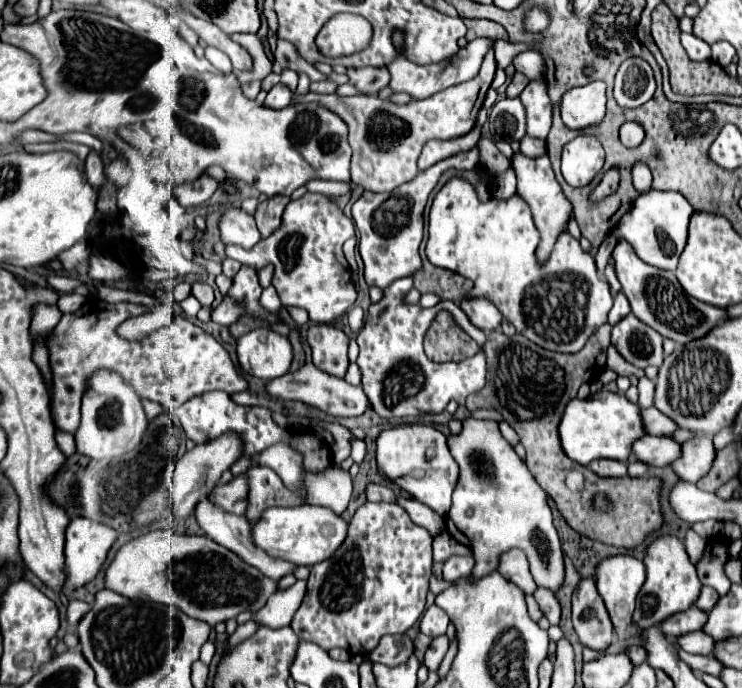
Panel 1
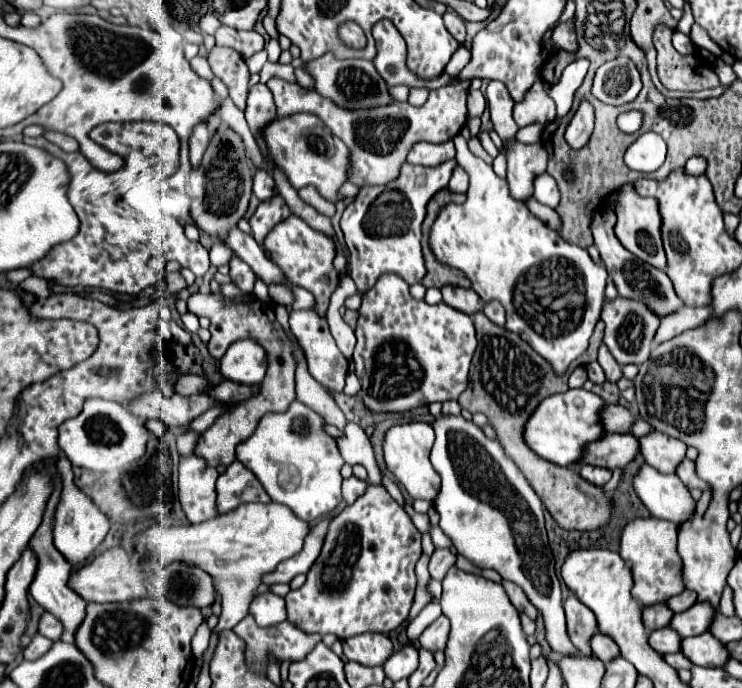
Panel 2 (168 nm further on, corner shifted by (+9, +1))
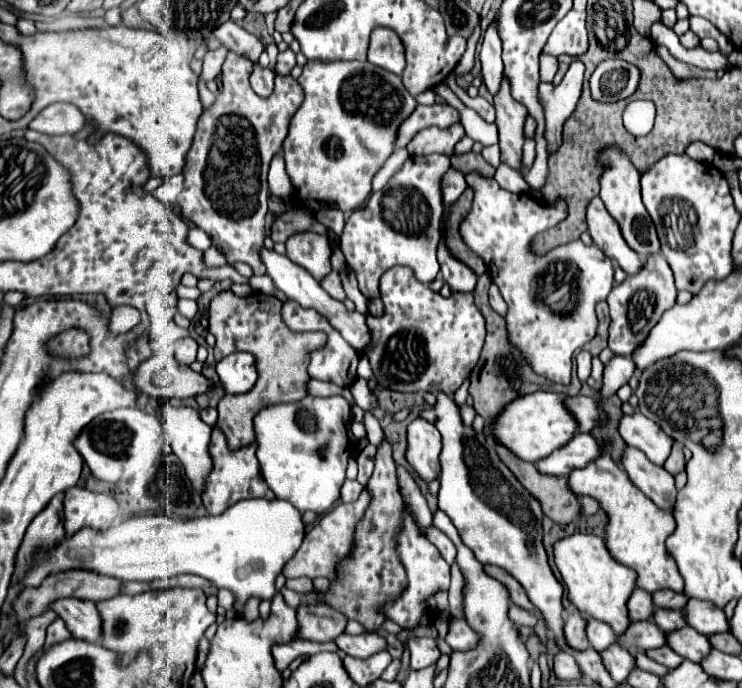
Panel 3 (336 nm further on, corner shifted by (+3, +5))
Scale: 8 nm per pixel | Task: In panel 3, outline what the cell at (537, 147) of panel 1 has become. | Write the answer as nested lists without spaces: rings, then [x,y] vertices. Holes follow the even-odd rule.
[[[493,20],[485,32],[483,46],[481,46],[481,66],[483,66],[483,80],[491,94],[499,90],[503,78],[503,62],[501,62],[501,38],[497,32],[497,20]]]

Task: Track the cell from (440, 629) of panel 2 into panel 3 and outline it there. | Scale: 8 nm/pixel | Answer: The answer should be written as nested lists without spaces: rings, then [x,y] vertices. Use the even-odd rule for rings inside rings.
[[[453,618],[451,620],[451,630],[445,638],[453,650],[473,650],[479,644],[479,634],[475,634],[471,630],[471,626],[467,626],[465,620]]]

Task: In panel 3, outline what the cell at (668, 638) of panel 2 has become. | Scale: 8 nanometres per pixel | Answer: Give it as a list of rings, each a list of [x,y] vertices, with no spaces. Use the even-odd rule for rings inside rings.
[[[647,620],[647,622],[631,622],[631,626],[627,628],[627,634],[621,634],[617,638],[617,642],[625,648],[625,650],[651,650],[651,648],[659,648],[667,644],[667,636],[665,632],[661,632],[655,622]]]

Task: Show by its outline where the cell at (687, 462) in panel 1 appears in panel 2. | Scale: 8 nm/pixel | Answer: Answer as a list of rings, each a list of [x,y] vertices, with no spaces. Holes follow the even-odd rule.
[[[653,432],[649,436],[639,438],[641,454],[649,466],[663,474],[675,474],[677,466],[685,458],[687,446],[677,438],[669,438],[661,432]]]

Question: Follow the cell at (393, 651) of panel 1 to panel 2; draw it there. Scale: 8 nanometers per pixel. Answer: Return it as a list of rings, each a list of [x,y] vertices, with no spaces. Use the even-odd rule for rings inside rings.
[[[359,634],[343,640],[343,652],[349,660],[363,666],[381,666],[393,654],[393,642],[385,634]]]

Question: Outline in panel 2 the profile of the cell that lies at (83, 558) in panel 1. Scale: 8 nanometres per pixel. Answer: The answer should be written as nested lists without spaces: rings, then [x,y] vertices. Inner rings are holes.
[[[59,454],[55,462],[57,462],[57,470],[63,476],[63,492],[61,492],[61,500],[57,506],[55,528],[53,528],[55,548],[65,556],[65,560],[71,566],[77,566],[77,564],[85,562],[95,552],[95,548],[105,540],[105,536],[109,532],[109,520],[103,512],[99,512],[99,508],[81,490],[75,488],[71,462],[65,458],[65,454]]]

